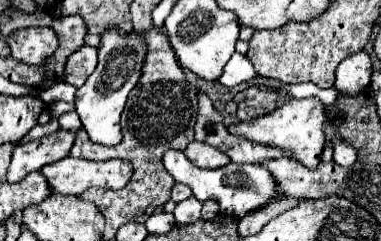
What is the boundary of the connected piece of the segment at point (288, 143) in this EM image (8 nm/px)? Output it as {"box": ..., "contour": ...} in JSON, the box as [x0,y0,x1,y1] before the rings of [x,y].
{"box":[228,98,324,168],"contour":[[[304,98],[304,100],[292,100],[284,104],[282,108],[274,110],[268,116],[262,116],[254,122],[236,122],[230,124],[228,130],[232,130],[238,136],[244,136],[252,142],[268,144],[274,148],[284,148],[288,152],[290,160],[296,160],[304,164],[306,168],[316,168],[320,164],[320,156],[324,150],[324,108],[318,98]]]}

